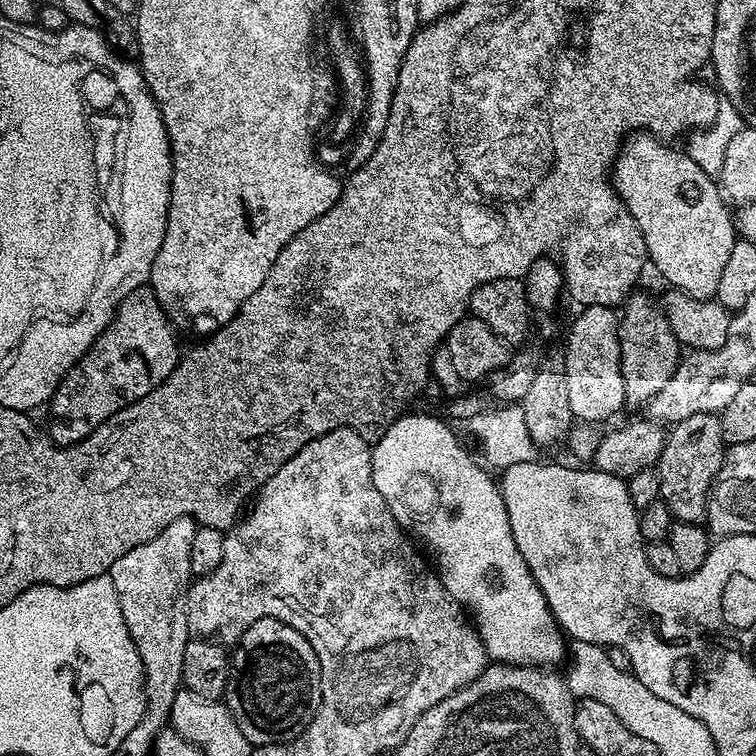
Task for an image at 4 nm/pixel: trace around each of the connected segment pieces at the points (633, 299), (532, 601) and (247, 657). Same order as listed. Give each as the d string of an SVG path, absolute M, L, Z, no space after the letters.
M641 290L633 291L624 301L618 316L620 326L620 365L624 379L624 402L630 409L643 409L670 382L674 370L682 359L680 339L670 330L670 322L664 317L664 309Z
M408 414L401 415L396 419L396 421L384 431L382 438L375 441L374 447L372 448L372 477L374 478L374 486L378 486L378 494L382 494L382 498L386 498L386 506L390 506L394 518L398 521L401 528L408 533L409 537L411 537L413 541L419 542L422 548L422 543L424 543L425 549L423 548L423 551L430 557L431 563L434 565L434 571L436 575L440 577L442 586L448 591L450 598L457 600L460 607L463 608L465 613L470 617L471 623L480 636L480 641L482 641L485 650L488 652L489 661L498 664L514 664L517 666L556 666L556 663L558 663L560 659L562 659L561 661L565 659L566 636L561 626L557 624L556 619L552 617L552 612L548 608L548 603L542 594L542 590L534 582L534 578L530 574L530 570L526 566L526 562L514 542L514 534L510 530L510 522L508 521L506 502L500 493L499 483L494 479L494 476L492 480L490 474L492 472L489 471L479 459L476 461L475 458L460 445L459 438L456 437L438 417L407 415Z
M267 616L251 624L235 648L230 656L228 690L222 700L238 722L238 730L253 746L295 741L320 705L320 663L310 642L286 622Z

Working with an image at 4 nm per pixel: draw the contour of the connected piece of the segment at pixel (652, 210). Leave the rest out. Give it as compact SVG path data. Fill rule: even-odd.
M647 130L631 133L620 145L620 153L612 164L610 179L622 202L630 210L634 222L638 222L638 230L642 230L651 267L656 267L661 278L669 280L672 283L669 285L675 291L684 292L695 300L711 300L718 290L718 278L722 278L730 250L734 250L736 245L738 228L733 213L732 216L728 213L729 205L717 181L681 149L679 152L668 144L671 143L653 136Z

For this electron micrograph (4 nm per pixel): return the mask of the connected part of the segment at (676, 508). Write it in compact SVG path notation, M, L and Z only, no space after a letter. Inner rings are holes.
M717 413L690 414L690 418L671 425L654 467L660 479L660 499L667 504L677 521L700 524L705 519L708 497L724 464L725 451L724 435Z

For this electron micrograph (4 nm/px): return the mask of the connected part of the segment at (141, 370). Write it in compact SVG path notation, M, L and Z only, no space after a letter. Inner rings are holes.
M151 287L130 290L130 294L122 298L110 326L106 326L106 330L94 342L91 350L64 375L58 390L51 398L52 421L46 424L46 431L55 444L63 446L82 442L91 432L98 430L102 422L118 414L118 410L130 406L136 400L146 398L146 394L150 394L158 386L162 386L166 378L170 378L170 374L176 369L176 363L182 359L182 348L176 345L171 323L173 324L173 321L152 293Z

